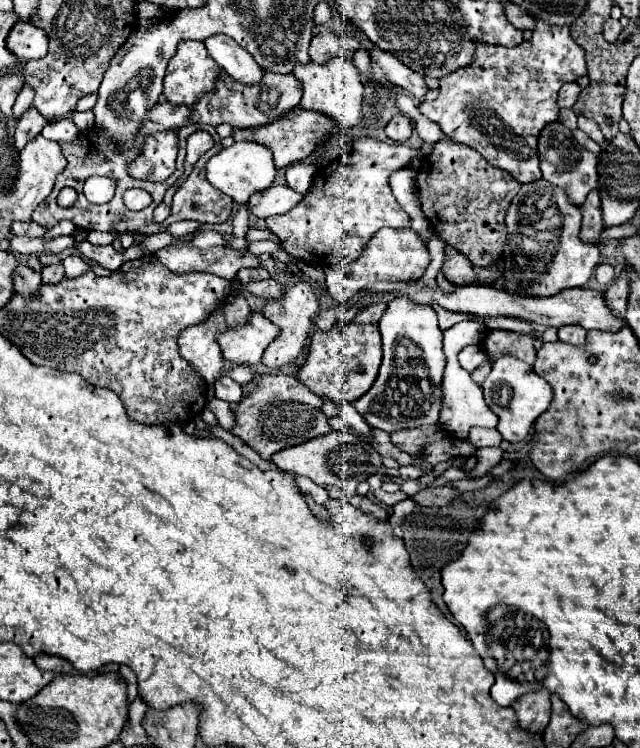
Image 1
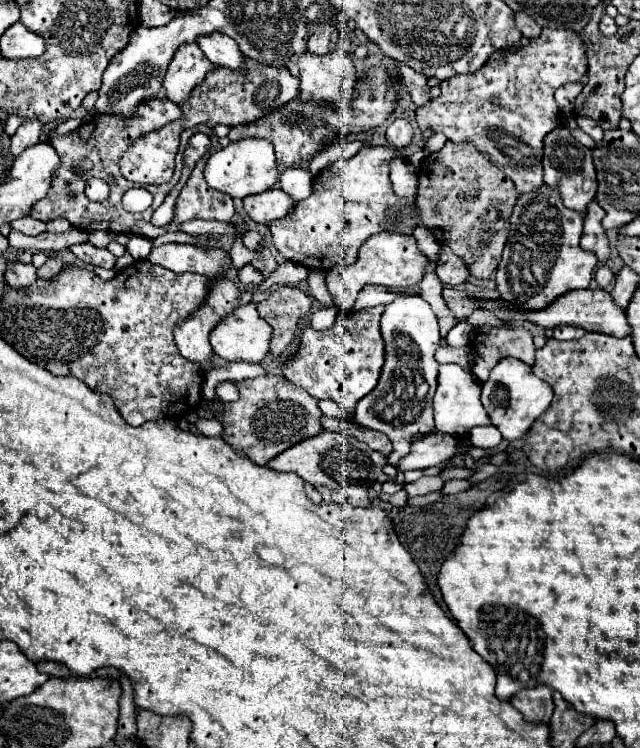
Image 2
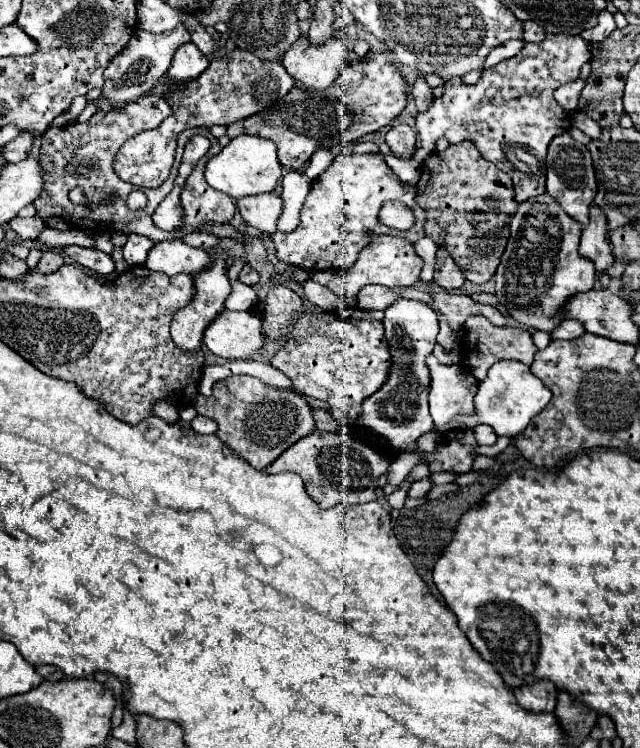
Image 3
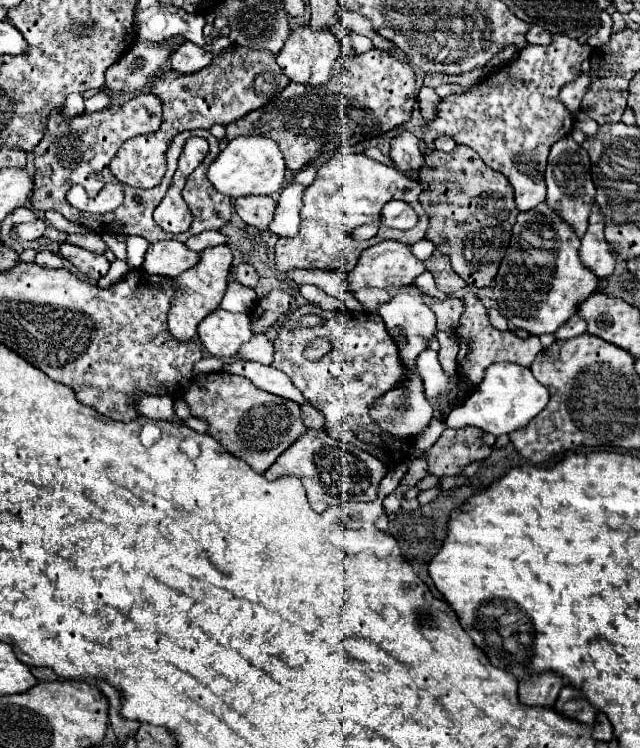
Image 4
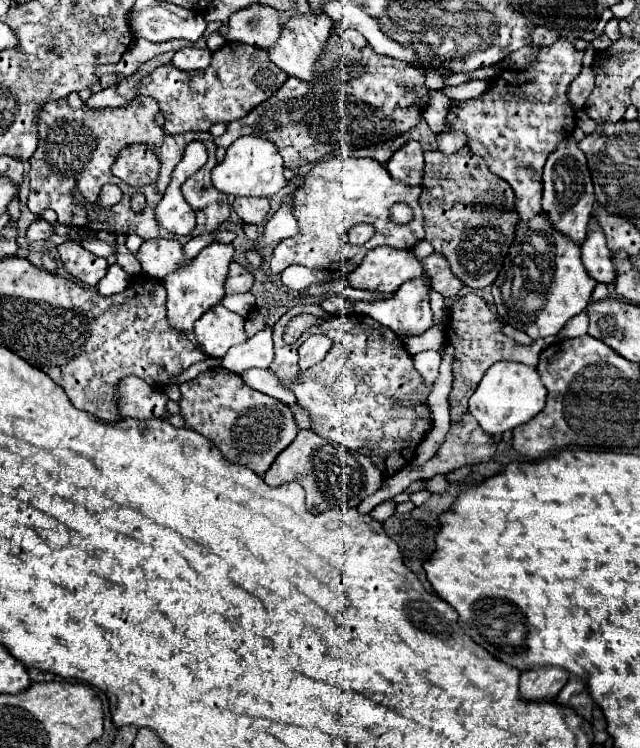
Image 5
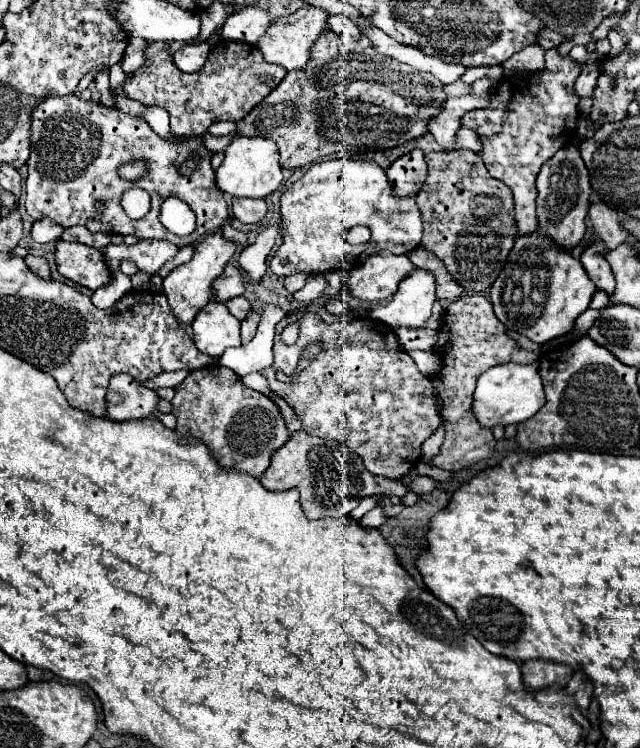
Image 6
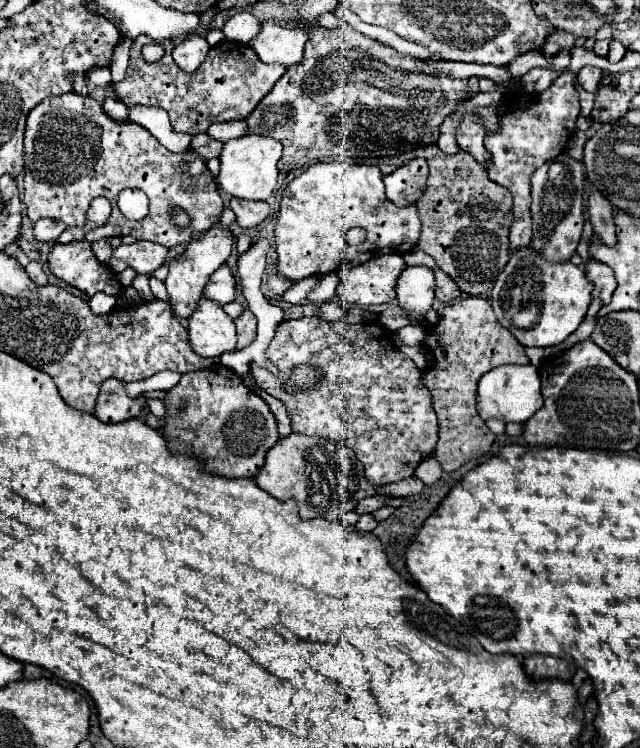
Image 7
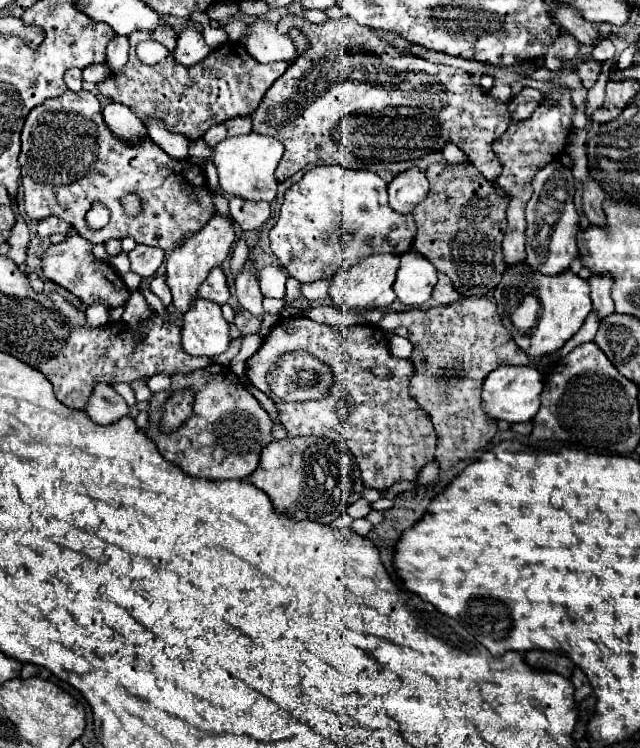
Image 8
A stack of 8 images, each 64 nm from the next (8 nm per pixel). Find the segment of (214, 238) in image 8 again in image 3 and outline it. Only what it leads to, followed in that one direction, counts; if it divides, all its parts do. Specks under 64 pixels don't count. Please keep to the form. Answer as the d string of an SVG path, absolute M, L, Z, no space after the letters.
M224 250L212 252L210 254L210 266L192 274L192 284L194 284L194 296L190 300L188 306L180 308L170 324L170 334L172 340L182 348L182 350L198 350L202 344L202 336L204 336L204 328L206 324L210 324L222 310L224 310L224 300L230 294L230 284L228 284L228 276L226 276L226 260L228 254Z

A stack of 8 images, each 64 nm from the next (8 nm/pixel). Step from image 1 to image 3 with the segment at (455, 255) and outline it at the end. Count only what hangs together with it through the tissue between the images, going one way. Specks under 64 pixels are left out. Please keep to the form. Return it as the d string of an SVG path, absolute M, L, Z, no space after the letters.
M438 248L436 252L436 272L434 272L434 284L438 284L444 290L456 290L464 284L464 274L460 274L460 268L456 268L454 260L448 256L446 250Z

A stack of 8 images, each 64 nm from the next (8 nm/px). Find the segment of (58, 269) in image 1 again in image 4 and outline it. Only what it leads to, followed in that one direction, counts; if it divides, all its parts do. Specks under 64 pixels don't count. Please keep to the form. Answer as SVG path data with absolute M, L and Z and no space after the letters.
M40 250L40 252L36 254L34 262L36 262L38 266L44 266L44 268L62 268L62 266L64 266L64 260L62 260L58 254L48 252L48 250Z

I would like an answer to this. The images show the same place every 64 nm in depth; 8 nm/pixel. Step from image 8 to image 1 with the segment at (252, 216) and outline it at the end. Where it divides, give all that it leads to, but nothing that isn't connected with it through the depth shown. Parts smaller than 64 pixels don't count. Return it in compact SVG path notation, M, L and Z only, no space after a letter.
M286 184L280 186L270 186L262 192L256 192L250 200L248 200L248 210L256 216L256 218L270 218L270 216L278 216L278 214L286 214L290 212L298 202L302 200L300 194L292 192L292 188L288 188Z

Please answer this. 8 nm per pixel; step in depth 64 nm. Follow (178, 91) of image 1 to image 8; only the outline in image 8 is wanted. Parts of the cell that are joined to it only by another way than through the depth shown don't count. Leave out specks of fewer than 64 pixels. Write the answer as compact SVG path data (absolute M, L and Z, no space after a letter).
M186 28L178 36L178 46L174 50L176 62L184 66L192 66L202 62L210 54L210 46L204 42L202 32L198 28Z

